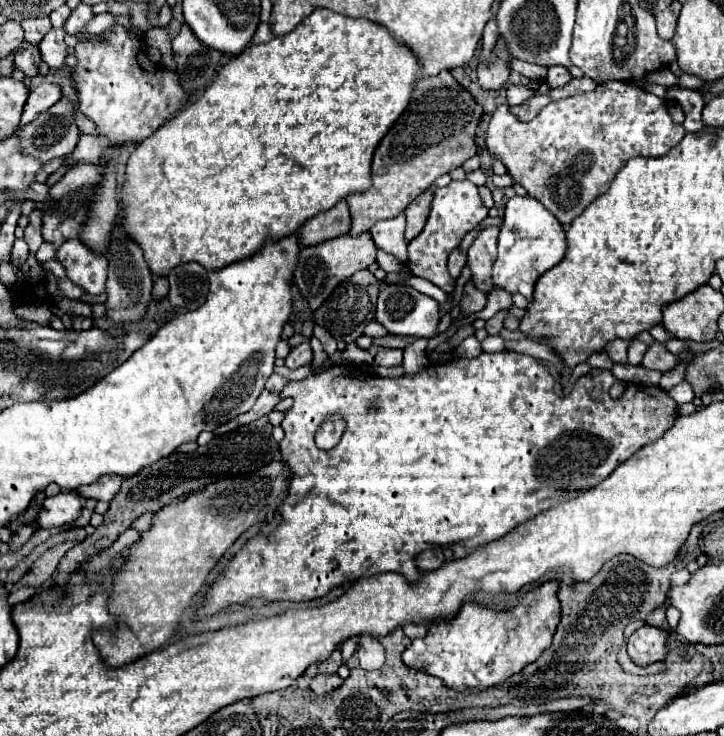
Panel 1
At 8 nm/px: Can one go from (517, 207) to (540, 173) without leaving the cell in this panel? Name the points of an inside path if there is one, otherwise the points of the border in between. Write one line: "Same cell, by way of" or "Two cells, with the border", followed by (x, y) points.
Two cells, with the border (528, 194), (531, 197), (537, 199), (539, 203), (542, 203), (561, 222), (561, 225), (563, 225), (564, 228), (566, 228)

